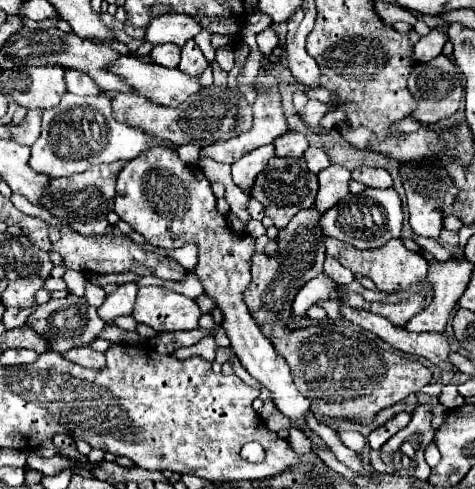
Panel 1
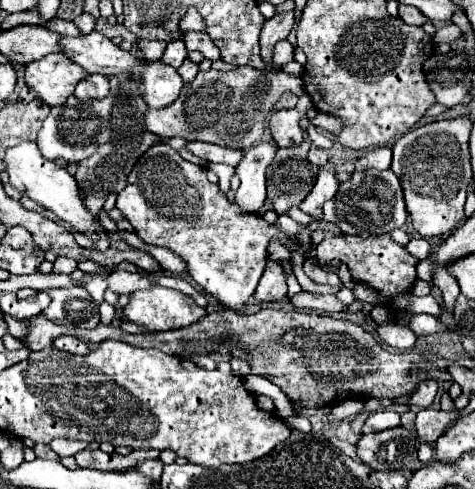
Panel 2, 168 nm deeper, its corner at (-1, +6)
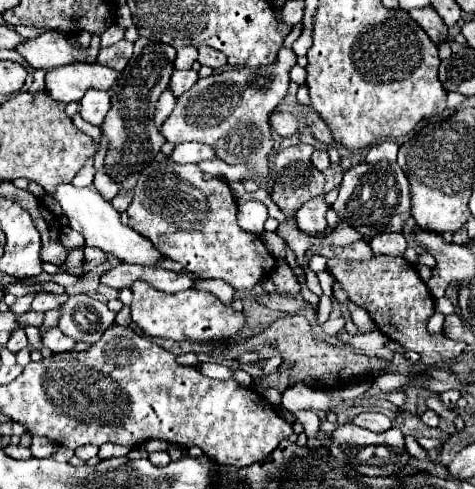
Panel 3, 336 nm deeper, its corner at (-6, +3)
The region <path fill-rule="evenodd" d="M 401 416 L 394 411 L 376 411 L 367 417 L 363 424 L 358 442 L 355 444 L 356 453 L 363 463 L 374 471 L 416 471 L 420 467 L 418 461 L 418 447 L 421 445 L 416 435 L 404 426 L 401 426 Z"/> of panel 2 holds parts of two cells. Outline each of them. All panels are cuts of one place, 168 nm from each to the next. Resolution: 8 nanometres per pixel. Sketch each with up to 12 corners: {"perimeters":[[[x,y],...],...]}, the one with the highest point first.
{"perimeters":[[[376,411],[367,417],[363,435],[401,426],[394,411]],[[404,426],[360,435],[374,471],[416,471],[416,435]]]}

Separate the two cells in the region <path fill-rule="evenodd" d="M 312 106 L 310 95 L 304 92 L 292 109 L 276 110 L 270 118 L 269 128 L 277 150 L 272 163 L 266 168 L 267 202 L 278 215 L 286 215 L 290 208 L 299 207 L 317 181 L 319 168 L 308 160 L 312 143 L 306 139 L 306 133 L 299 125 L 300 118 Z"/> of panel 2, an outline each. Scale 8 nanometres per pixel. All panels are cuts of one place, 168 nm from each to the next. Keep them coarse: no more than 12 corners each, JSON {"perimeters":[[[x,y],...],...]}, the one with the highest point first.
{"perimeters":[[[304,92],[292,109],[271,115],[277,148],[298,146],[306,133],[299,121],[312,106]],[[309,139],[277,148],[266,168],[278,215],[299,207],[317,181]]]}

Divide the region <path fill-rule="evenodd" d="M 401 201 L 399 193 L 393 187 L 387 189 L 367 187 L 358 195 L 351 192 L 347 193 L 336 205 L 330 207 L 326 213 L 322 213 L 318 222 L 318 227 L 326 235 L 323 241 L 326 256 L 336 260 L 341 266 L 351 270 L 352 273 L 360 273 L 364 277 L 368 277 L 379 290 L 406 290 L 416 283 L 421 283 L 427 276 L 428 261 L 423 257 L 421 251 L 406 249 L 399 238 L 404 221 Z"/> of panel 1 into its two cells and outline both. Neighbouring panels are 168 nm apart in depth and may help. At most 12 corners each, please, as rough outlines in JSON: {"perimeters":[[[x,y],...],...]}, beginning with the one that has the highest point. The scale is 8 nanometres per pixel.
{"perimeters":[[[393,187],[347,193],[318,227],[356,249],[401,236]],[[328,236],[326,256],[379,290],[410,289],[427,276],[421,251],[400,238],[356,249]]]}

